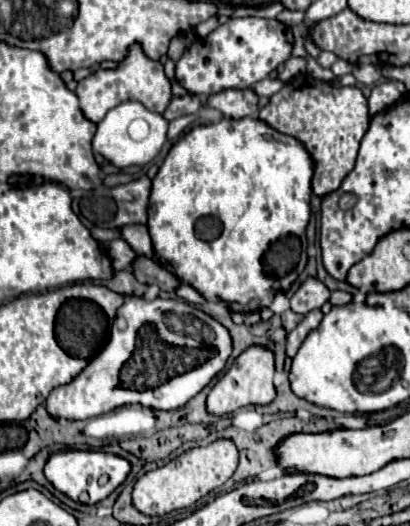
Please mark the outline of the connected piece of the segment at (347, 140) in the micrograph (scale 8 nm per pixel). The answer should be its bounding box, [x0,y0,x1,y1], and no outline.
[259,76,371,196]

